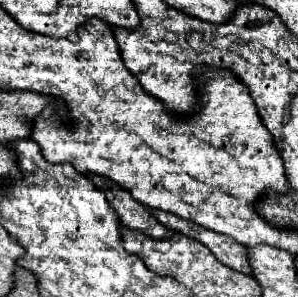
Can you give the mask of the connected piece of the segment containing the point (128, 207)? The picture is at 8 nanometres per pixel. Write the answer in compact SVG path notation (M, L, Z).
M87 173L85 175L89 181L93 181L93 185L105 193L109 205L115 209L119 221L129 227L129 229L137 229L137 231L143 231L147 233L149 237L157 237L157 239L163 239L163 237L171 237L173 231L171 229L165 229L155 217L153 213L149 211L149 207L141 205L139 201L133 201L133 197L129 197L129 193L125 193L125 189L121 189L119 185L113 185L113 181L109 181L107 177L101 177L101 175L93 175L93 173Z

